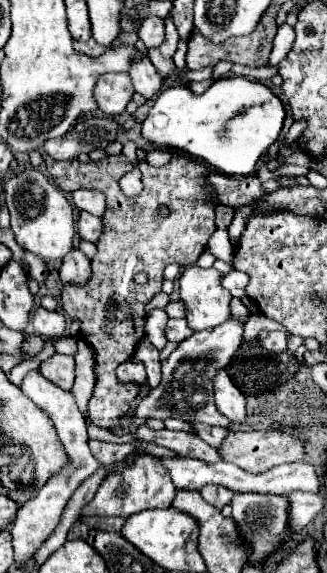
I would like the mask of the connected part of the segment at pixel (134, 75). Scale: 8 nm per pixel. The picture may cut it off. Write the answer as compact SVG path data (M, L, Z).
M134 58L128 76L132 80L134 90L142 94L146 100L154 98L162 88L162 76L156 72L156 68L148 58Z

